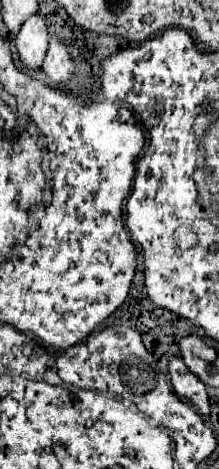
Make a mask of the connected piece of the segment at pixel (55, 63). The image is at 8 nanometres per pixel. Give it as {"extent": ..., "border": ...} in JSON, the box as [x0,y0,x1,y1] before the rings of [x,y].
{"extent":[44,37,74,85],"border":[[[54,37],[50,39],[50,47],[48,47],[48,53],[44,59],[44,73],[56,85],[68,83],[74,73],[74,65],[72,65],[72,59],[70,59],[66,47]]]}

